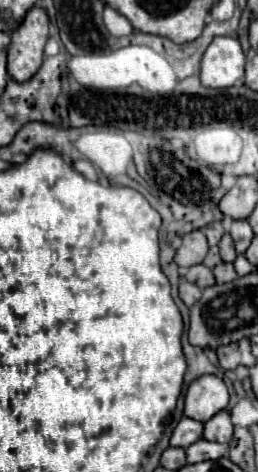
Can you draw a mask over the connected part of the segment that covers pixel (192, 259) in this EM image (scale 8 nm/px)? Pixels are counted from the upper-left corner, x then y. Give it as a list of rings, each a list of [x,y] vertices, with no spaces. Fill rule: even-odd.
[[[194,230],[192,234],[184,234],[182,236],[182,246],[176,250],[176,256],[174,256],[174,262],[178,266],[196,266],[204,260],[208,252],[208,242],[206,242],[206,236],[202,234],[202,230]]]

